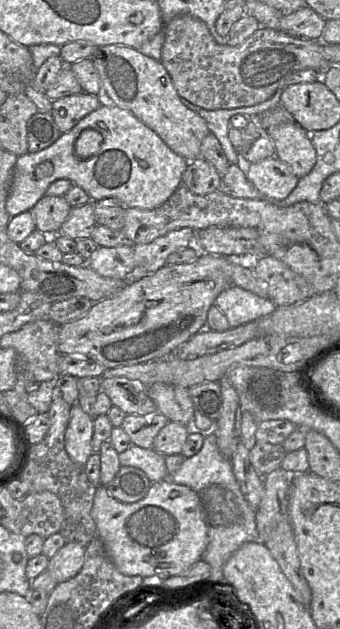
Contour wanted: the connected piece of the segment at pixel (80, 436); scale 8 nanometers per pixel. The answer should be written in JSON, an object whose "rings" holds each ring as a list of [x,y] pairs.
{"rings":[[[75,403],[70,409],[70,419],[64,435],[64,445],[70,458],[85,465],[92,450],[93,419]]]}

